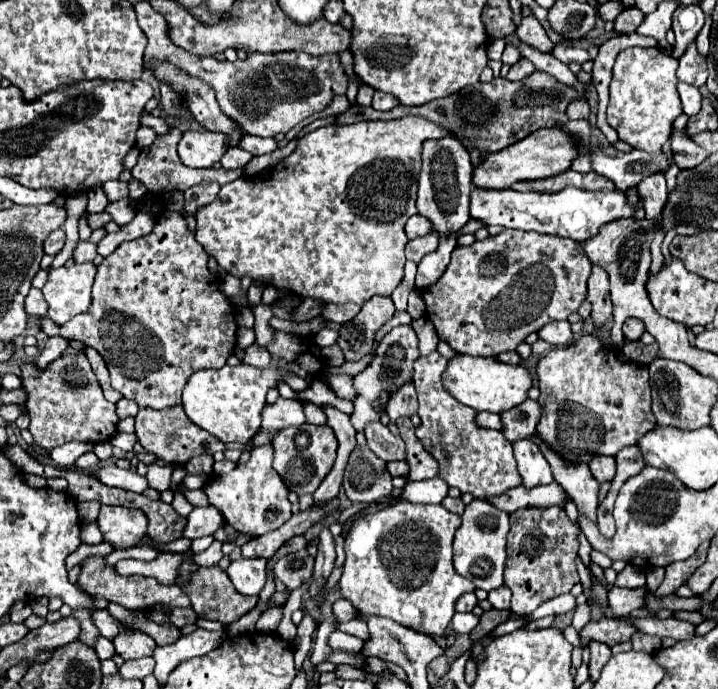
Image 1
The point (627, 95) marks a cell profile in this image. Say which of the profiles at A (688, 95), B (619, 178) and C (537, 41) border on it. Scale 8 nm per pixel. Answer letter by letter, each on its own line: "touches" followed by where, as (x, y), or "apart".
A: touches (679, 97)
B: touches (646, 150)
C: apart

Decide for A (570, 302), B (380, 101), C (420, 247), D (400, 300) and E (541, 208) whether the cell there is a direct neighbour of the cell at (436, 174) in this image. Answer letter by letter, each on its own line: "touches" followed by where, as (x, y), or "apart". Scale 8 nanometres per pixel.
A: touches (443, 272)
B: apart
C: touches (433, 250)
D: touches (415, 274)
E: touches (469, 202)

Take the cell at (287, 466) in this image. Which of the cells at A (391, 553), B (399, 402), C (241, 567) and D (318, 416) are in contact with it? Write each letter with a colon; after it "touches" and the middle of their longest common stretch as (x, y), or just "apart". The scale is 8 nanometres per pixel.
A: apart
B: apart
C: apart
D: touches (316, 424)

